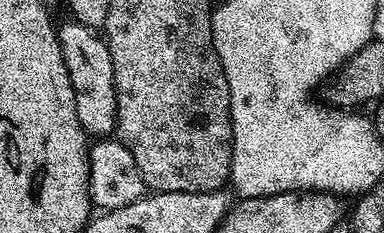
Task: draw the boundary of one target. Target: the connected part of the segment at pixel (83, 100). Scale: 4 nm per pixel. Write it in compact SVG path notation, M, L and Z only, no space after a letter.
M67 22L59 24L56 40L60 43L62 57L66 61L66 73L70 73L78 121L85 135L89 137L111 136L116 130L116 86L114 61L110 57L105 36L81 23Z

